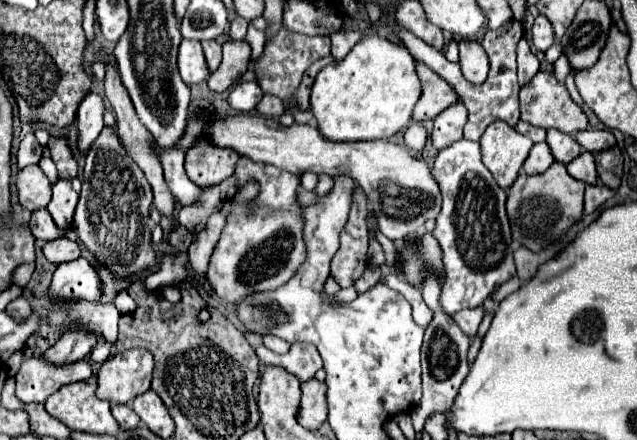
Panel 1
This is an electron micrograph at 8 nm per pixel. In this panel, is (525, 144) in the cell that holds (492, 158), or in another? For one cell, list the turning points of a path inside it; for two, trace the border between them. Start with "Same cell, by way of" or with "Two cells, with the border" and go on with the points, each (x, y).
Same cell, by way of (508, 147)

